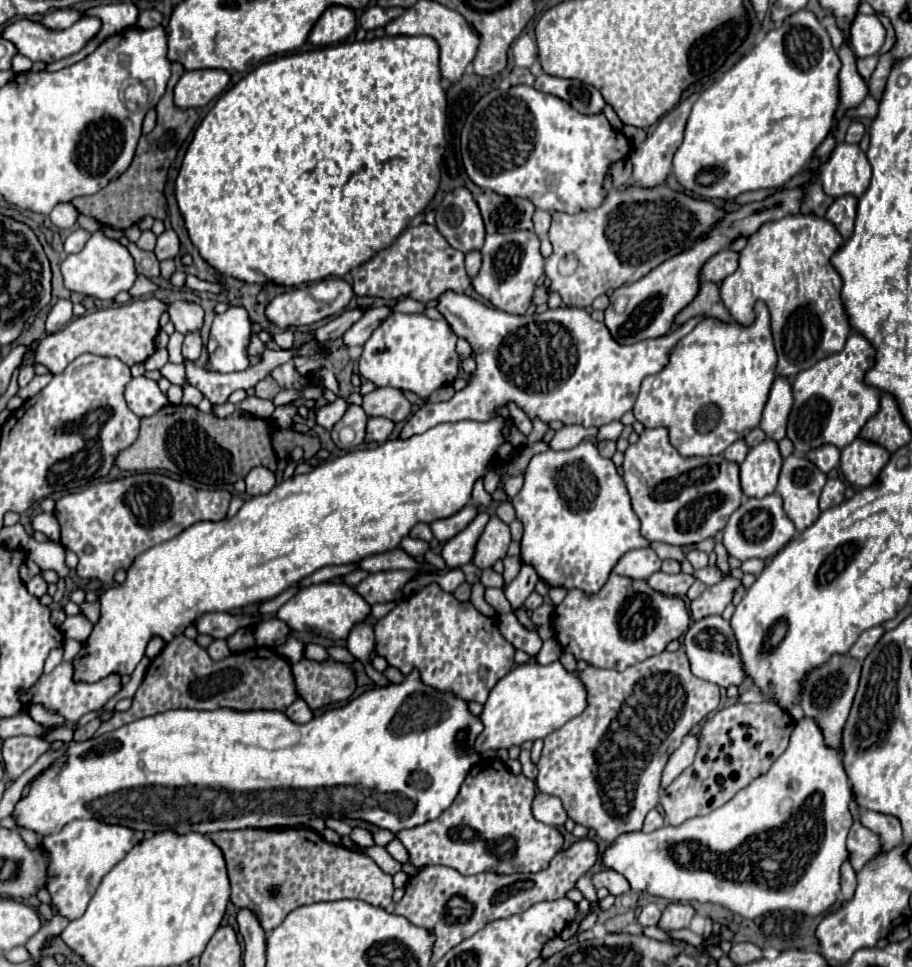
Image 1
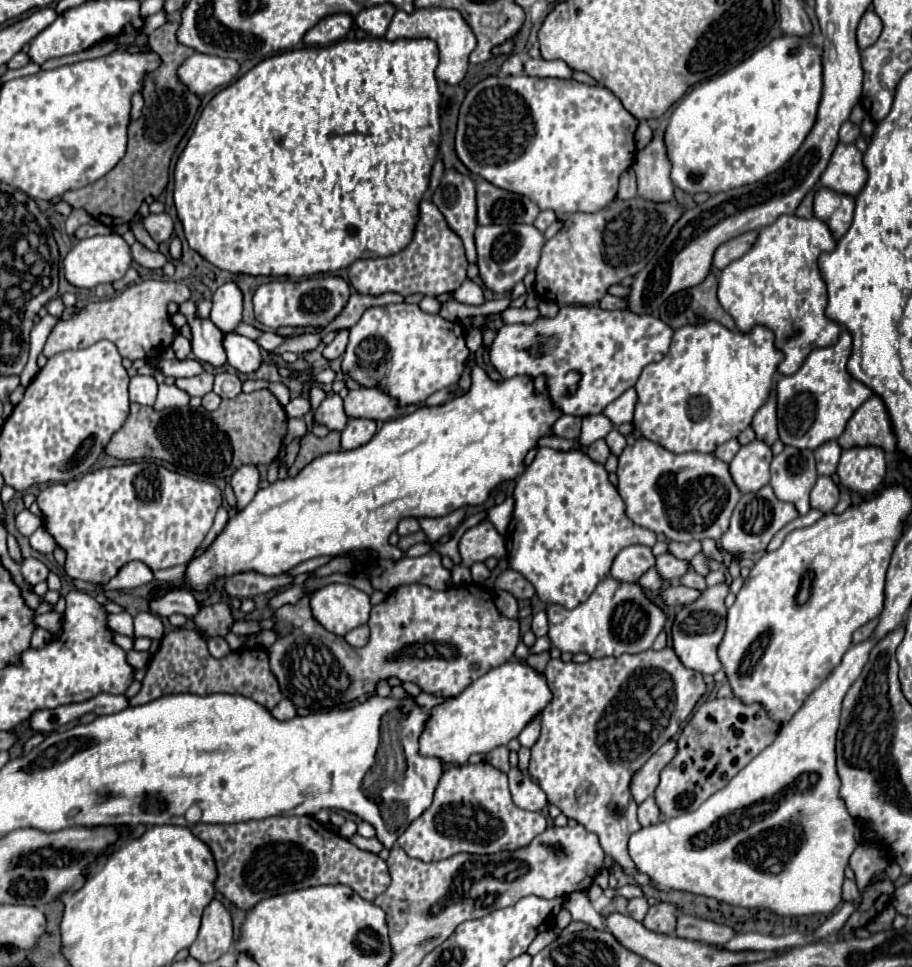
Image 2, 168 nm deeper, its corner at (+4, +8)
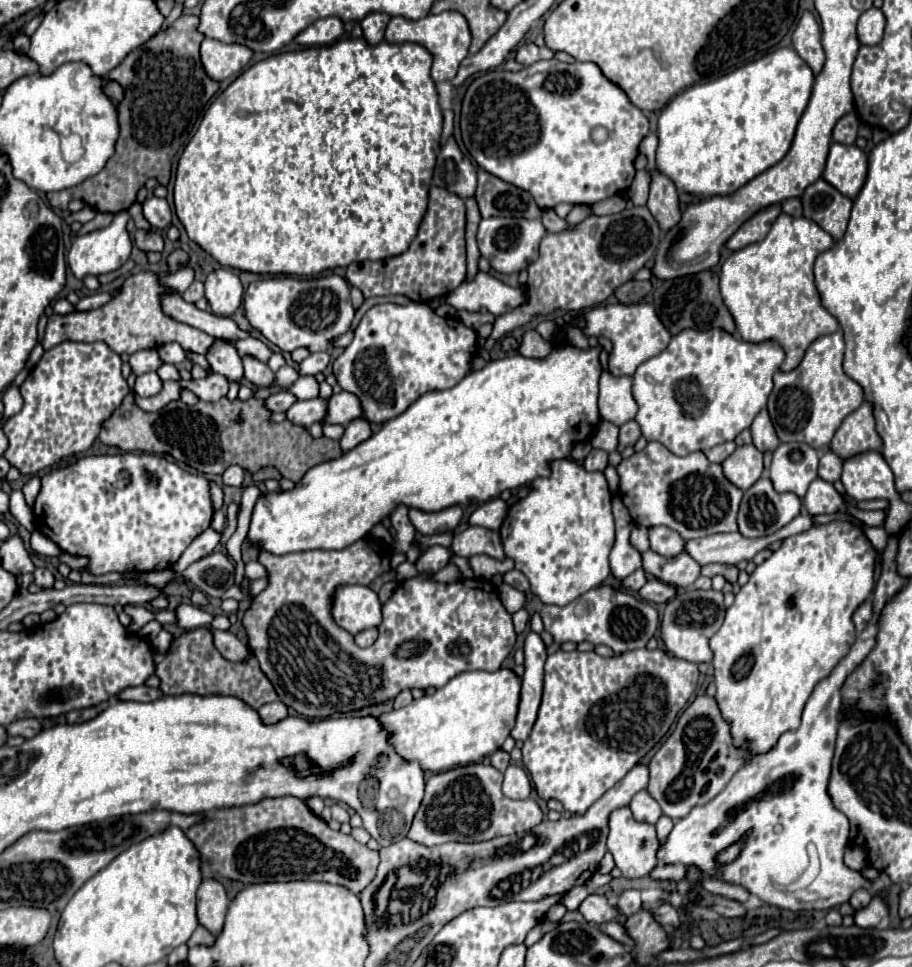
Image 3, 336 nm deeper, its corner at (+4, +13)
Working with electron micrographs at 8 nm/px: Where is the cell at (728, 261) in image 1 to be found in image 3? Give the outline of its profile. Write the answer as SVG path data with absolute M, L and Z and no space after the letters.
M773 205L773 207L767 207L763 211L759 211L755 217L751 217L749 221L745 221L737 231L735 235L725 243L725 249L729 251L739 251L755 241L763 241L763 237L769 233L775 217L779 217L781 213L781 205Z

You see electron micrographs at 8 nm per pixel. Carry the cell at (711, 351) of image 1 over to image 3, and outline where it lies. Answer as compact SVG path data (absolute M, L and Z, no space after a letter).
M683 329L667 349L641 363L633 375L633 395L639 405L635 421L647 441L663 443L675 455L707 451L719 443L751 443L747 429L767 405L773 373L785 359L777 341L749 343L723 329Z

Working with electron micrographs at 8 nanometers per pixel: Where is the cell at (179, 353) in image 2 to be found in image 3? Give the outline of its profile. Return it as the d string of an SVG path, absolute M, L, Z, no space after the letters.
M167 343L167 345L163 345L159 349L159 353L161 353L163 361L171 363L171 365L177 365L177 363L185 361L185 351L183 351L183 347L179 343Z

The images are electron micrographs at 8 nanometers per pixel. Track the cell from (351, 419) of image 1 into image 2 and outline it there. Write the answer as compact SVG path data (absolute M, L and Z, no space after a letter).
M329 394L321 404L319 408L315 410L315 416L313 416L315 424L321 424L321 426L327 426L329 430L343 430L345 424L347 424L347 414L343 410L343 400L339 394Z

